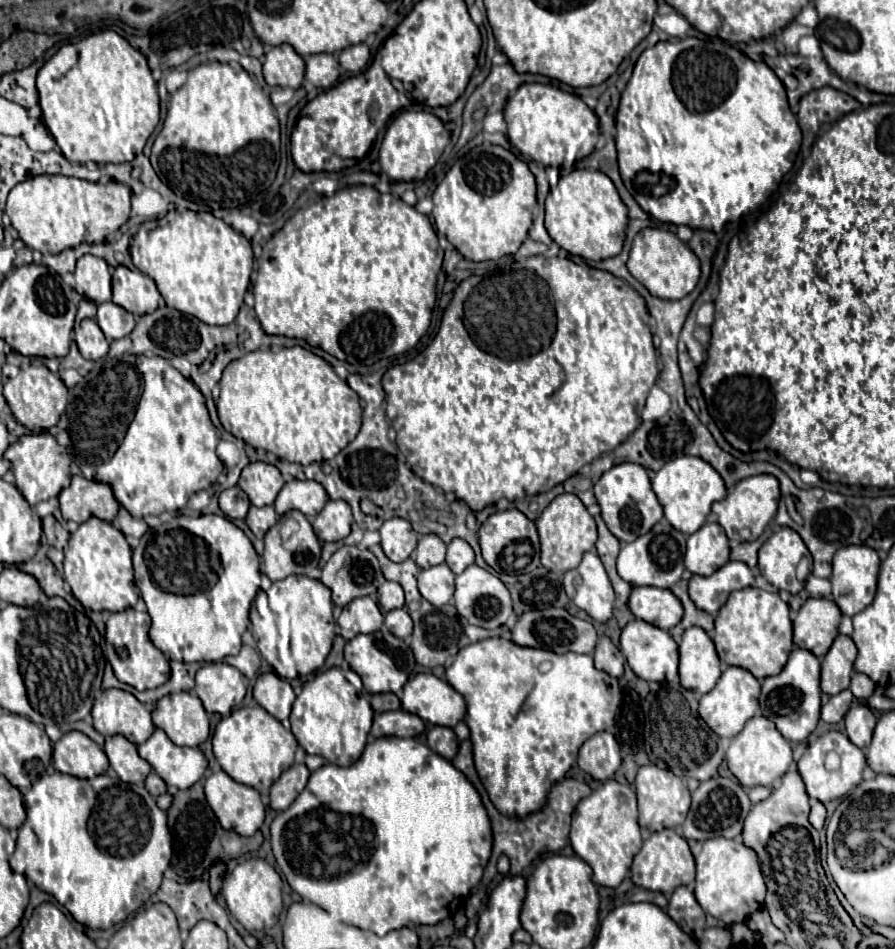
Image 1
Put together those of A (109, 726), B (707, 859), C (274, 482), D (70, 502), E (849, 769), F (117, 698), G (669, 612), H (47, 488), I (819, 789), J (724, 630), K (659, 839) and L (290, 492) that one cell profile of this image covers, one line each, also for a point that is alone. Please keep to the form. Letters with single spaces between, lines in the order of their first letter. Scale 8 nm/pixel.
A F
B
C
D
E I
G
H
J
K
L

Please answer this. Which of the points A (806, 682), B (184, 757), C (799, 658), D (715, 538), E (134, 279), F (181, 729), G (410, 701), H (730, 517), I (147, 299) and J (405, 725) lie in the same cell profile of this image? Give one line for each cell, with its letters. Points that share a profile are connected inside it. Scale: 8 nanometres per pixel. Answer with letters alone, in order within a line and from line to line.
A C
B
D
E I
F
G
H
J

